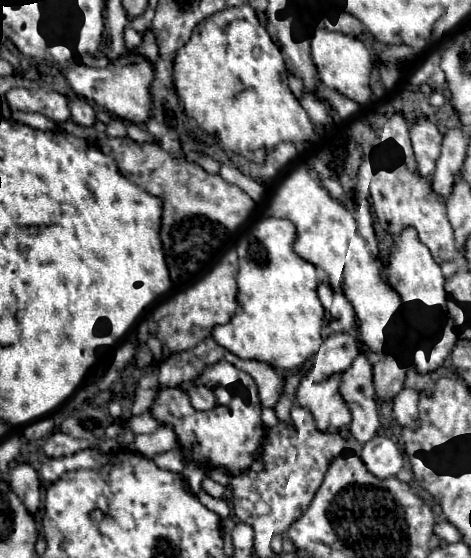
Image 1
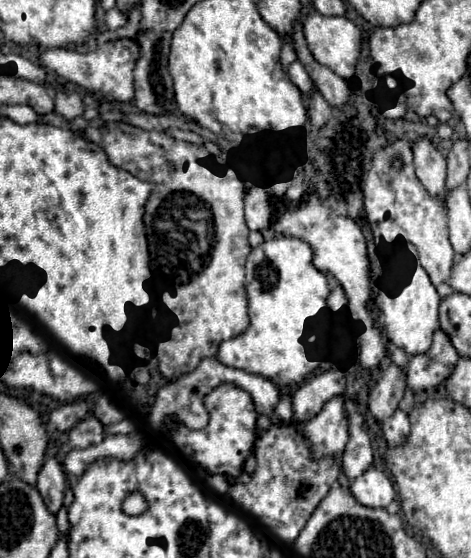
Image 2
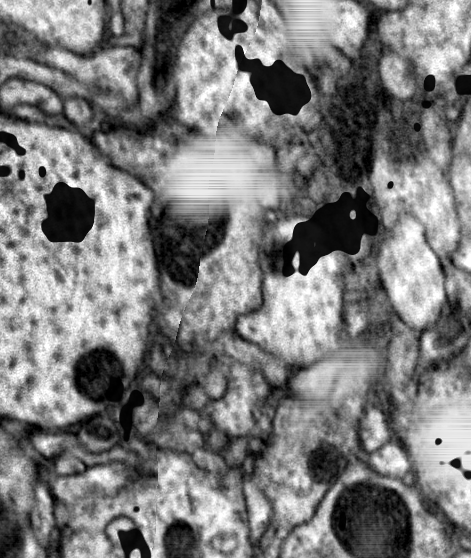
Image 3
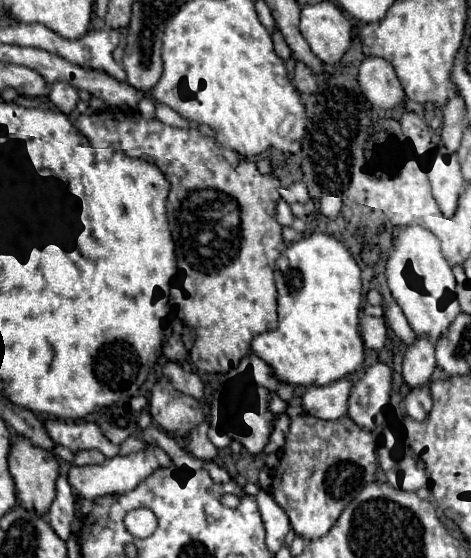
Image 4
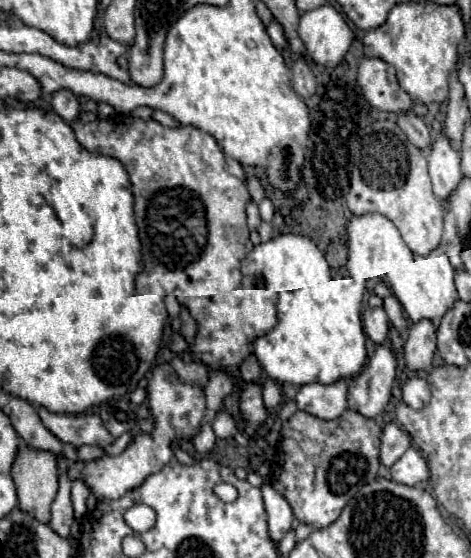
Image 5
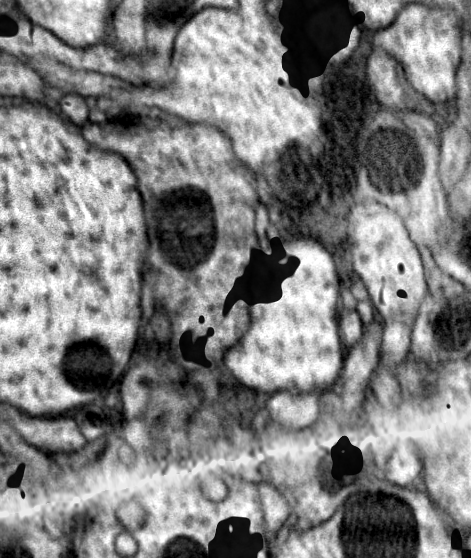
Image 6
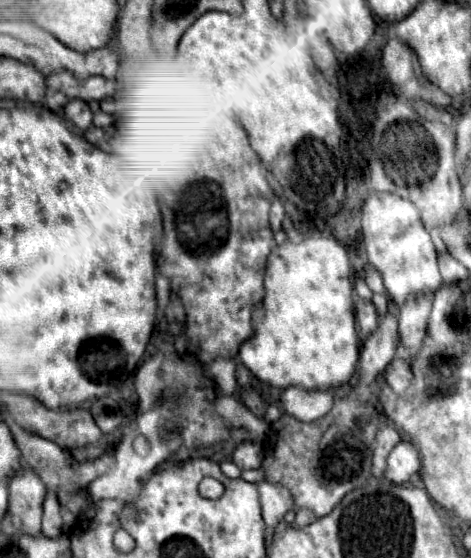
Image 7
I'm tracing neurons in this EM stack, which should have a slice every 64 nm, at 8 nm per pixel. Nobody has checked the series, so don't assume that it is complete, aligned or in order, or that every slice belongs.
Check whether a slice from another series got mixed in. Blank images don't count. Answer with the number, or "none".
none

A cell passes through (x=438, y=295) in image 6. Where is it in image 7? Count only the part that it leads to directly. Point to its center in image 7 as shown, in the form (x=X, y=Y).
(x=451, y=270)

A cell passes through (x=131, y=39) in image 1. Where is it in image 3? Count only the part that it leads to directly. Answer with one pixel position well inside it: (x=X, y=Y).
(x=117, y=24)

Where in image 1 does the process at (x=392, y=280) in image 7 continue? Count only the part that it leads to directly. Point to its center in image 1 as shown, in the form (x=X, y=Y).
(x=414, y=274)

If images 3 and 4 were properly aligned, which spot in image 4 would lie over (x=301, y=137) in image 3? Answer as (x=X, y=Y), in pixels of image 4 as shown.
(x=282, y=146)

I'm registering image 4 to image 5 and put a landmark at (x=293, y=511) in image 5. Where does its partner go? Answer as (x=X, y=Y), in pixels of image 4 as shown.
(x=293, y=517)

